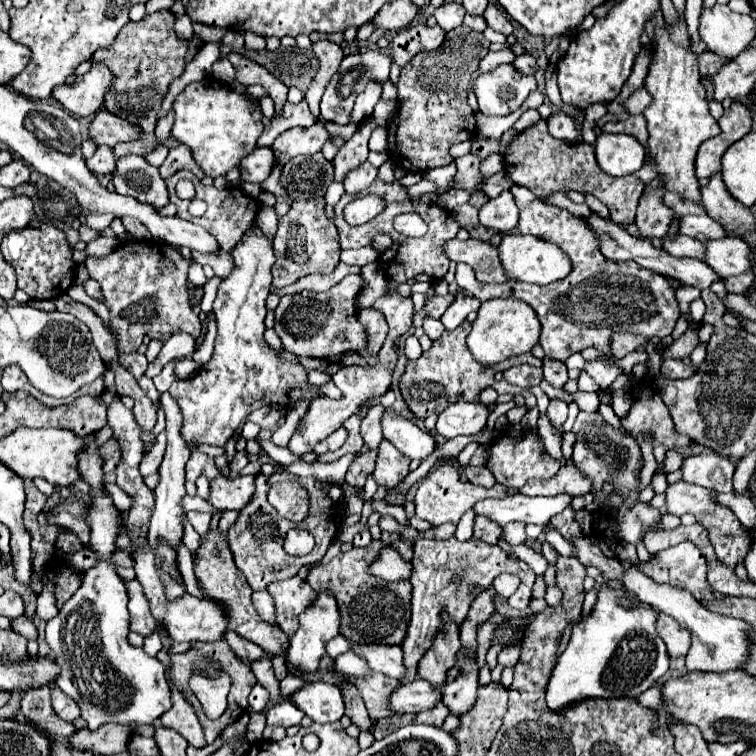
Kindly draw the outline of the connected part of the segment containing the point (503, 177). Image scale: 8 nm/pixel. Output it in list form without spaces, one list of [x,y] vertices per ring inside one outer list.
[[[497,172],[493,176],[489,176],[481,188],[481,192],[485,192],[489,198],[495,198],[501,190],[509,190],[513,184],[511,180],[507,180],[507,174],[505,172]]]

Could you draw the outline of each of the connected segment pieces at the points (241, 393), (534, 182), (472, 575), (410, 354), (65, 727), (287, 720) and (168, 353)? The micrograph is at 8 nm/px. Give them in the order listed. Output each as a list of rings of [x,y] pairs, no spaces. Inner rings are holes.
[[[259,226],[247,232],[231,252],[233,270],[221,280],[213,312],[217,318],[217,338],[211,360],[193,378],[175,380],[169,394],[183,414],[181,436],[187,442],[223,446],[243,420],[261,406],[293,406],[301,398],[317,398],[317,386],[307,382],[301,364],[285,362],[265,342],[265,300],[271,290],[271,266],[275,264],[273,240]]]
[[[543,118],[515,136],[511,146],[503,154],[503,170],[509,174],[509,178],[515,184],[529,188],[539,198],[545,198],[553,192],[567,192],[567,190],[593,194],[609,208],[611,220],[617,224],[635,222],[635,208],[645,188],[645,184],[635,174],[621,176],[621,178],[605,174],[595,160],[595,146],[585,142],[567,144],[561,140],[555,140],[547,132],[547,122]]]
[[[451,536],[447,540],[417,540],[415,544],[415,576],[411,576],[411,620],[407,626],[407,634],[403,640],[403,664],[407,668],[405,676],[399,680],[401,684],[413,682],[417,674],[417,664],[423,658],[423,654],[431,648],[433,638],[439,634],[441,626],[445,624],[441,614],[447,612],[449,618],[461,626],[461,622],[467,618],[467,612],[471,608],[473,598],[487,590],[495,576],[509,572],[521,578],[521,586],[517,592],[509,598],[509,606],[525,612],[531,598],[531,588],[535,582],[535,574],[529,568],[527,562],[519,558],[511,558],[507,552],[501,550],[498,545],[489,545],[482,540],[472,537],[468,541],[461,542]]]
[[[407,336],[407,340],[405,340],[405,356],[407,356],[407,360],[415,360],[415,358],[421,356],[421,344],[419,344],[419,340],[415,336]]]
[[[39,688],[39,692],[27,692],[27,696],[23,696],[23,700],[21,700],[19,714],[23,720],[31,720],[39,730],[71,736],[77,728],[73,726],[73,722],[61,720],[55,714],[49,692],[51,692],[51,688]]]
[[[281,702],[273,706],[271,712],[267,714],[267,724],[289,728],[293,724],[299,724],[301,718],[303,718],[303,712],[299,712],[299,708],[293,708],[293,704],[289,702]]]
[[[173,334],[173,336],[163,344],[161,354],[157,356],[157,360],[149,364],[149,368],[147,368],[145,374],[151,376],[151,378],[155,378],[155,376],[163,370],[163,366],[165,366],[167,362],[171,362],[171,360],[175,360],[175,358],[189,356],[189,354],[193,354],[193,350],[195,350],[195,340],[193,340],[191,336],[187,336],[187,334]]]

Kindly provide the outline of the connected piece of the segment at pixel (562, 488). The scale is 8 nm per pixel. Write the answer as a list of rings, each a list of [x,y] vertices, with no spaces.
[[[570,460],[557,470],[557,474],[553,478],[549,478],[549,480],[529,480],[519,492],[525,494],[525,496],[539,496],[539,494],[553,496],[553,494],[559,494],[559,492],[565,492],[565,494],[571,494],[571,496],[591,494],[591,490],[593,490],[591,478],[581,474],[573,460]]]

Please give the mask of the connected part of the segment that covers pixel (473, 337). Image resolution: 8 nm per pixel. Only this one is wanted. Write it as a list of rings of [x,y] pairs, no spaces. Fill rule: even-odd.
[[[493,298],[481,302],[471,334],[467,336],[467,346],[471,354],[481,364],[489,364],[489,366],[507,360],[511,356],[531,352],[531,348],[537,342],[539,342],[539,320],[527,302],[517,298]]]

